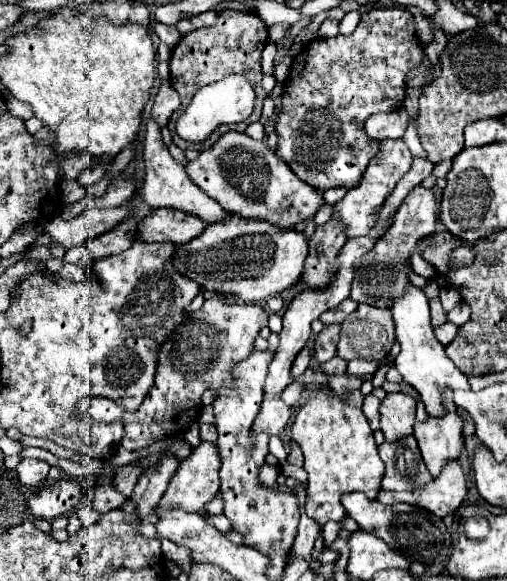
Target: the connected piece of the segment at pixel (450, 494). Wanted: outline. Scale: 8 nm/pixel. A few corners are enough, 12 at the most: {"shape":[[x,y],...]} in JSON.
{"shape":[[447,461],[439,477],[413,491],[383,491],[383,505],[411,503],[437,517],[467,497],[465,475]]}

